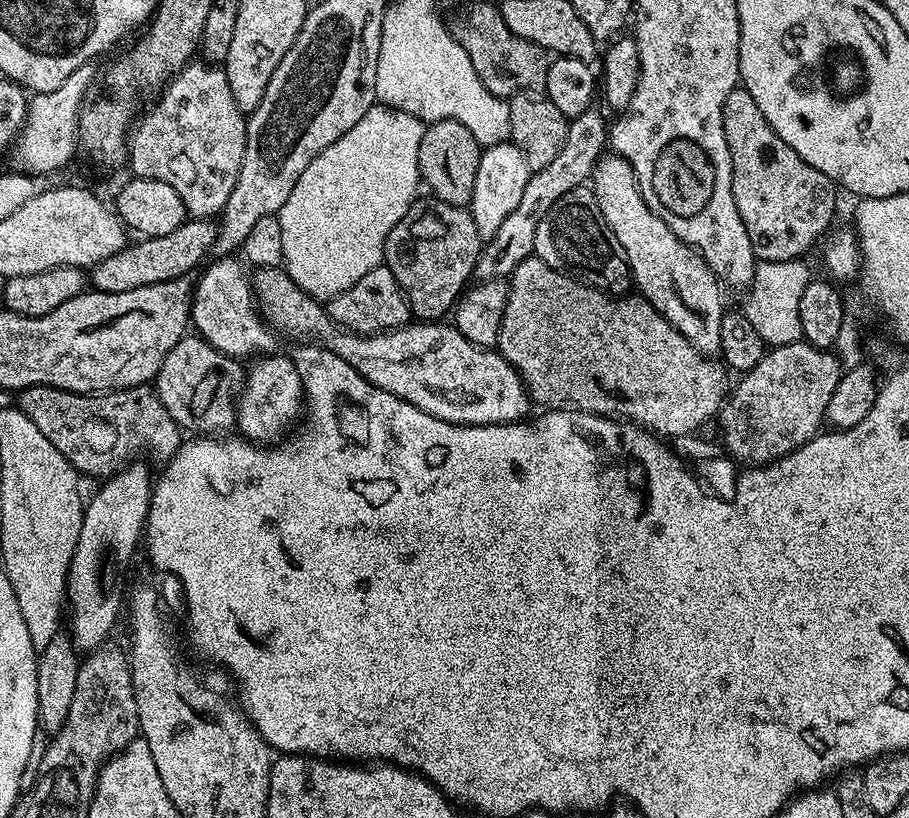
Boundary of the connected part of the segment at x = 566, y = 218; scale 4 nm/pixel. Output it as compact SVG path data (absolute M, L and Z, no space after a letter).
M588 186L562 194L562 198L546 210L546 218L538 222L538 230L534 234L534 255L555 272L566 272L613 298L625 295L633 287L622 246L606 226L596 195Z

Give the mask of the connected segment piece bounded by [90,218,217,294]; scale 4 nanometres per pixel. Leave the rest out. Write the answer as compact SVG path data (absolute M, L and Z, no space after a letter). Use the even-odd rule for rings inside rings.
M188 218L182 226L178 226L178 230L170 230L170 234L137 239L137 244L136 241L129 243L128 247L118 254L98 262L91 268L91 287L98 292L121 294L123 291L136 290L139 287L195 273L209 259L216 229L217 225L211 219Z

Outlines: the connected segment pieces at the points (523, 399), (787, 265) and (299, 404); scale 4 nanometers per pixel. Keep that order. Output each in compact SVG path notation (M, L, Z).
M261 268L255 274L257 276L250 280L250 288L254 296L256 292L256 300L260 303L258 311L277 333L297 336L300 342L319 342L354 366L356 373L365 376L374 386L418 406L418 410L451 424L514 424L529 415L530 396L516 367L506 362L499 351L470 343L451 323L409 322L403 328L387 332L357 334L337 326L328 317L327 307L301 290L287 272L280 268Z
M786 260L786 261L761 261L756 268L755 278L752 283L752 289L746 300L746 306L743 305L744 316L748 317L758 336L762 338L765 345L776 347L778 345L793 344L794 341L802 338L801 318L798 316L798 305L801 302L802 293L812 279L812 273L809 272L805 261Z
M261 355L255 361L257 364L247 369L244 391L236 401L236 428L244 431L241 433L253 442L275 441L283 428L291 426L292 419L299 412L301 415L306 404L302 378L296 369L295 359L291 355L276 355Z

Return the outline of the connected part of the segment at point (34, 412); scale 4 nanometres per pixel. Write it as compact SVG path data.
M148 384L93 395L34 385L19 393L18 407L58 448L66 462L85 477L110 477L147 448L154 459L167 462L182 443L182 429L162 406L155 387Z

